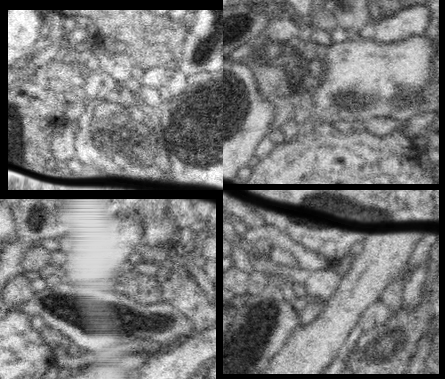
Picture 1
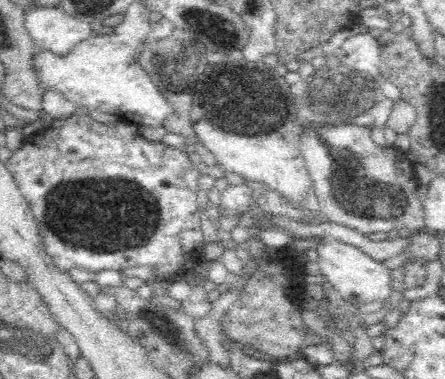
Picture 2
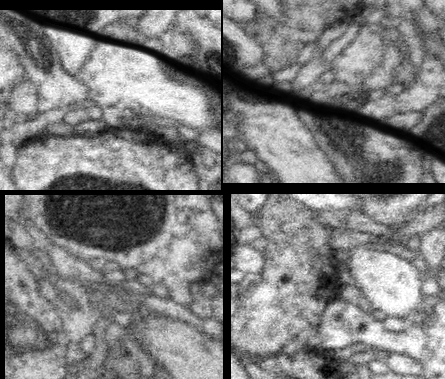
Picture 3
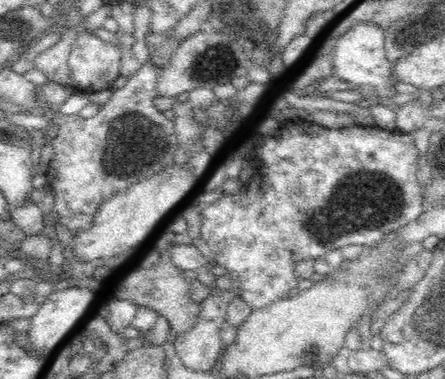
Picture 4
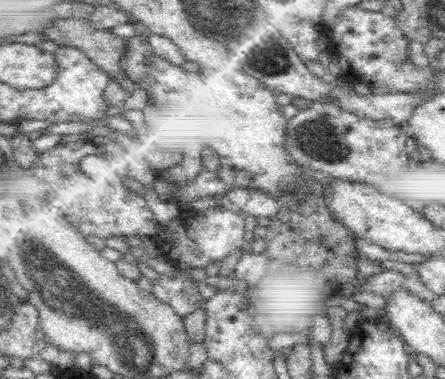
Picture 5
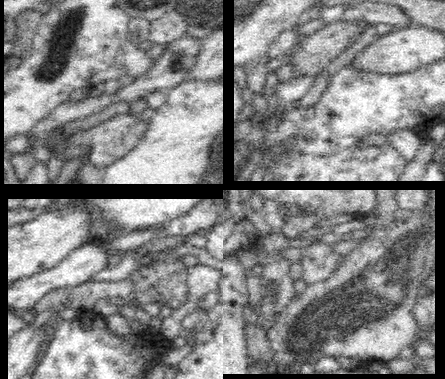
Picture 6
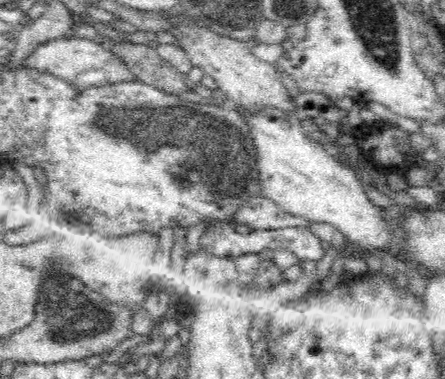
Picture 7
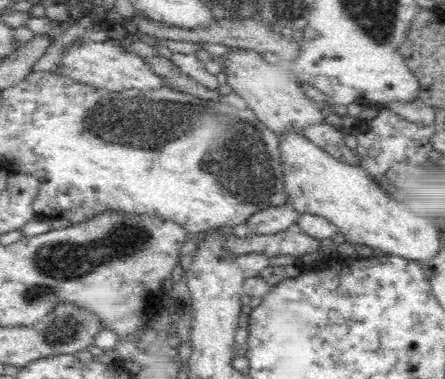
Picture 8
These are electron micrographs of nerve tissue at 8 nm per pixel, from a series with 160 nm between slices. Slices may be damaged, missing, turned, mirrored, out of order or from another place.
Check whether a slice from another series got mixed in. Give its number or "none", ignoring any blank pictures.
none

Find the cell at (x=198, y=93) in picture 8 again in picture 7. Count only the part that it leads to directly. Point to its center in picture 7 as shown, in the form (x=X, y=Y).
(x=146, y=65)

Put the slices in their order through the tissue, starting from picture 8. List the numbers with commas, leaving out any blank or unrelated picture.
8, 7, 6, 5, 4, 3, 2, 1

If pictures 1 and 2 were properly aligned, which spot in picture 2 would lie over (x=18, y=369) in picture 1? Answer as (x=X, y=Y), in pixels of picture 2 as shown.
(x=415, y=370)

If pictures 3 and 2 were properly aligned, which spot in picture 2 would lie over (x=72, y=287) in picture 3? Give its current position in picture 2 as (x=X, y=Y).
(x=64, y=289)

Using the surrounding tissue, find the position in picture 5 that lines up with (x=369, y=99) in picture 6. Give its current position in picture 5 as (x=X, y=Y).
(x=82, y=111)

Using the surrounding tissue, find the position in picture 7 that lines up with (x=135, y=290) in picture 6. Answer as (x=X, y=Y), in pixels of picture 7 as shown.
(x=312, y=280)

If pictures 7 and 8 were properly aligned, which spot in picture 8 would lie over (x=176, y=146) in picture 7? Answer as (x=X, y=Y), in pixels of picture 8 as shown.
(x=181, y=147)

